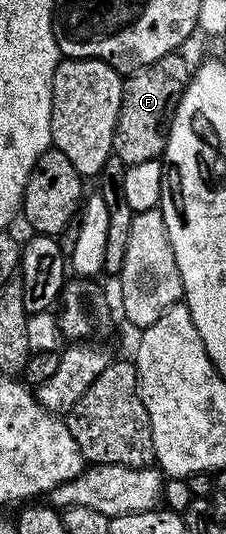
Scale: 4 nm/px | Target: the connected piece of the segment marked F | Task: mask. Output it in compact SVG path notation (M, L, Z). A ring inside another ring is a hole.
M174 52L147 64L138 70L130 70L123 78L123 100L119 108L119 120L115 124L112 157L128 168L160 159L169 138L169 122L177 109L177 101L191 77L191 66L185 63L181 52Z

